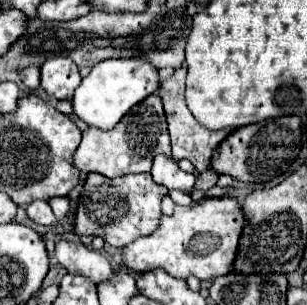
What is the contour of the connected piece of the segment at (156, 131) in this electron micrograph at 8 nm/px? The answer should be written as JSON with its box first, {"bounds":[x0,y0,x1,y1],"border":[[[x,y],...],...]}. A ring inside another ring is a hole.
{"bounds":[73,95,171,177],"border":[[[149,95],[143,103],[135,105],[131,113],[119,121],[115,129],[91,129],[87,127],[83,131],[81,145],[73,153],[73,165],[81,173],[101,173],[105,177],[121,177],[125,173],[149,173],[151,161],[157,153],[163,153],[171,157],[171,145],[169,145],[169,133],[167,133],[167,121],[163,113],[163,103],[159,95]]]}

